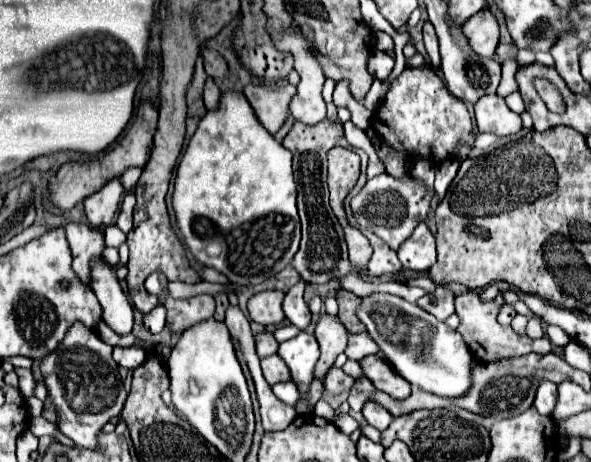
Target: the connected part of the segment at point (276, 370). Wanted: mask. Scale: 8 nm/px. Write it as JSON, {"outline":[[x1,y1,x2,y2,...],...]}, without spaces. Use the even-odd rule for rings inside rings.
{"outline":[[272,354,268,358,262,358,262,372,264,372,264,378,266,378,266,382,270,386,276,384,276,382,292,380,290,378,290,372,288,372,288,366,284,364,284,360,278,354]]}

